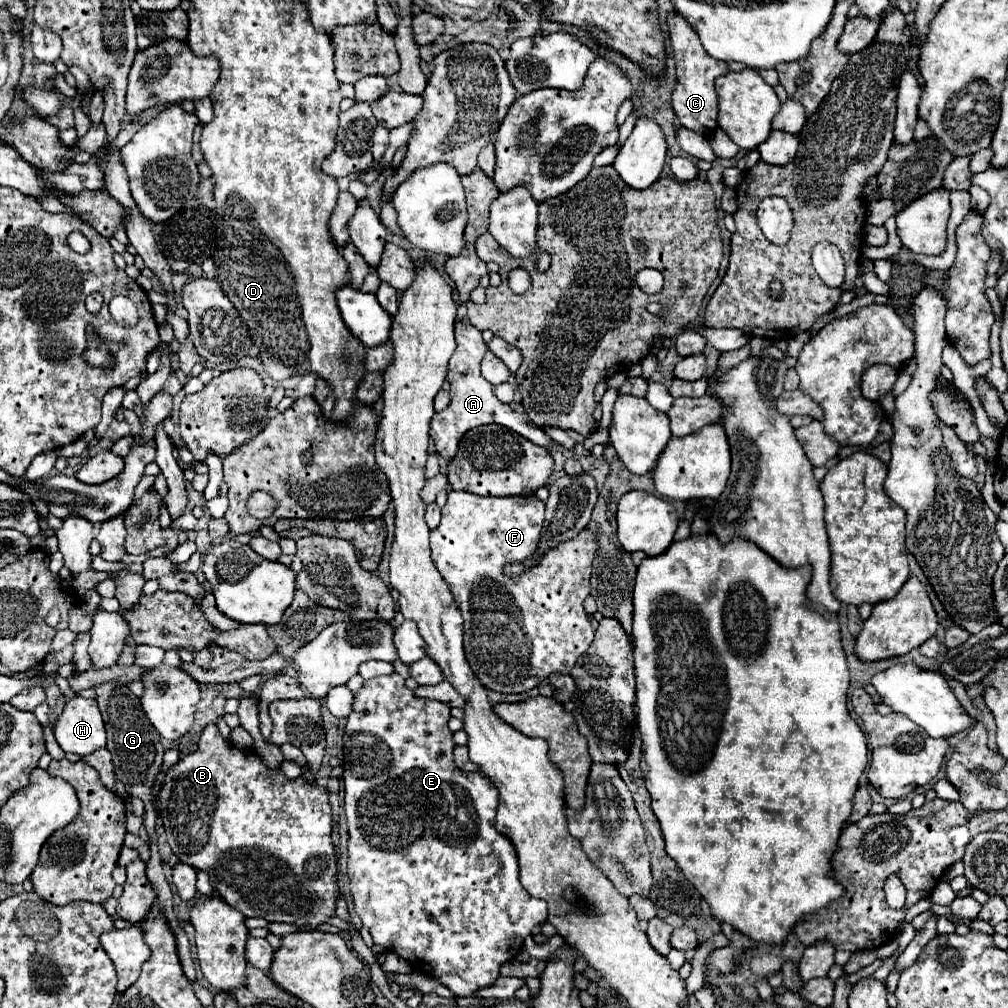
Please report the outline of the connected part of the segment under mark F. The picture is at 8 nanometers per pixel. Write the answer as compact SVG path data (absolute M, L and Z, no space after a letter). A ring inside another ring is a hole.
M449 491L449 499L441 513L443 519L439 527L431 531L433 561L449 583L465 619L465 655L477 679L487 689L499 693L525 693L551 673L569 673L593 641L593 627L583 609L583 601L591 589L591 559L597 549L595 535L583 529L579 537L541 555L541 561L529 571L517 579L509 579L501 573L505 563L523 563L537 553L545 515L543 501L537 497L479 497L465 491Z

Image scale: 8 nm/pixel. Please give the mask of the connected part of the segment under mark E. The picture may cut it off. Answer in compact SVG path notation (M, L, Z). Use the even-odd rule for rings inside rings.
M397 673L387 677L373 677L363 683L363 687L355 693L353 713L347 717L347 727L343 735L343 781L345 781L345 813L347 813L347 829L349 829L349 859L347 859L347 875L353 897L355 913L361 923L371 931L375 945L381 945L385 951L393 951L403 957L413 969L429 973L429 977L437 979L445 987L451 989L455 997L475 997L481 989L493 985L499 979L499 969L505 961L511 961L519 949L523 947L525 937L533 933L535 927L541 927L547 921L547 903L543 899L531 897L521 881L519 881L519 865L517 851L509 837L495 829L495 813L499 803L499 791L487 775L481 771L463 771L453 761L453 731L447 721L451 719L451 707L443 701L417 697L411 689L405 687L405 679Z

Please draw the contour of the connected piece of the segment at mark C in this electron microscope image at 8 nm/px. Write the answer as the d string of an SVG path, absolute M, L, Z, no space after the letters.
M675 9L667 13L667 27L669 27L669 39L673 45L675 67L677 67L677 83L671 93L673 111L683 127L687 127L695 133L711 135L717 129L717 91L713 87L713 81L719 75L725 75L729 71L727 63L715 61L715 57L711 57L703 49L695 27L683 15L679 15Z

